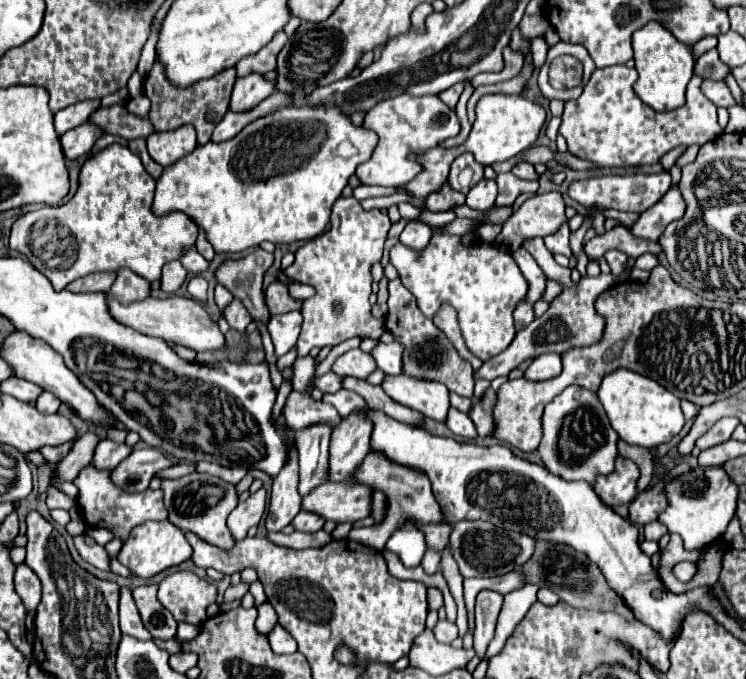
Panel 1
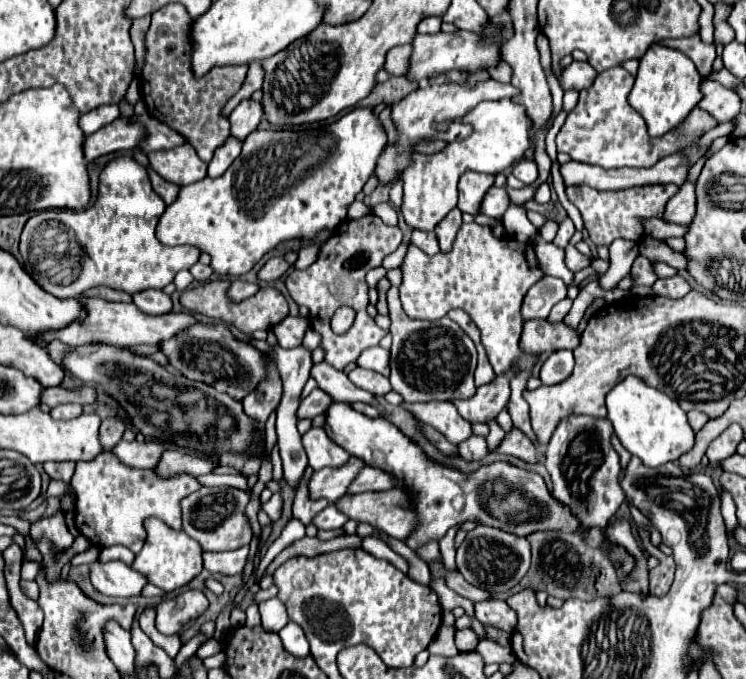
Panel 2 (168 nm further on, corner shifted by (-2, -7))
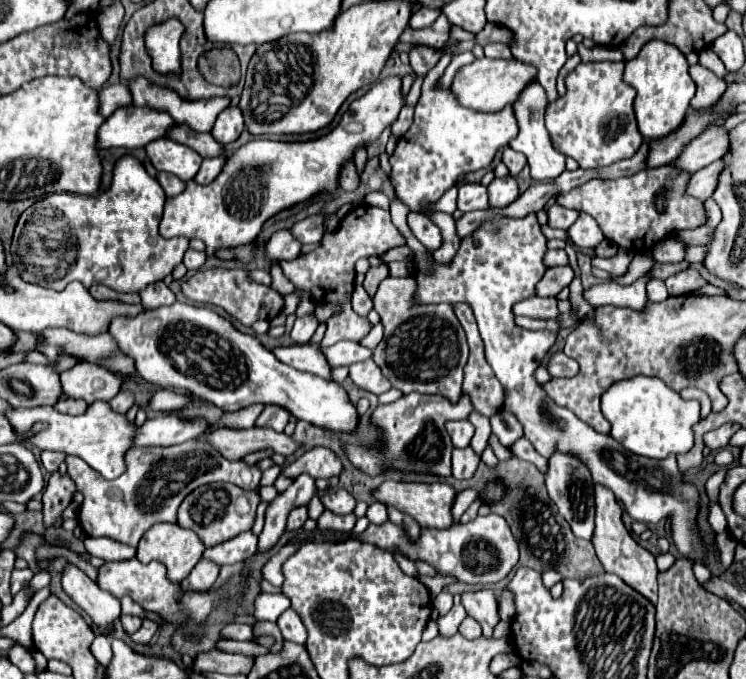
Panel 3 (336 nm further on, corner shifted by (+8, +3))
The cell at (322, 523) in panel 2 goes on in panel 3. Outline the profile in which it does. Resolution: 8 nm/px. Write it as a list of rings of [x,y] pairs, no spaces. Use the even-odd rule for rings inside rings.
[[[338,489],[338,491],[326,491],[322,495],[322,503],[328,511],[332,513],[338,513],[338,515],[348,515],[354,511],[356,507],[356,499],[344,491],[344,489]]]

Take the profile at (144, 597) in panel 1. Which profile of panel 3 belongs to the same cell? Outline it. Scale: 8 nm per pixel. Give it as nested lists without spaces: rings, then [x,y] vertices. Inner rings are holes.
[[[120,615],[120,623],[122,623],[124,631],[126,631],[128,635],[132,635],[132,633],[136,633],[136,631],[140,629],[142,619],[140,619],[140,617],[132,617],[132,615]]]

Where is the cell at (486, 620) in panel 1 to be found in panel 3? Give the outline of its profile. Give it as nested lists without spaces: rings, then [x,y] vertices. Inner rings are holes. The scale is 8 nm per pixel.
[[[492,589],[462,593],[462,605],[466,607],[468,615],[474,617],[482,625],[482,631],[484,631],[482,635],[486,639],[492,639],[492,631],[494,631],[496,623],[500,621],[496,593]]]

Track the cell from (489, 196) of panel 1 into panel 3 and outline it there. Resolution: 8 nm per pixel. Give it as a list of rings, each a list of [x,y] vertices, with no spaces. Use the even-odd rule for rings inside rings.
[[[512,175],[506,177],[496,177],[488,185],[488,195],[490,195],[490,205],[492,207],[506,207],[508,203],[516,201],[520,195],[520,187]]]

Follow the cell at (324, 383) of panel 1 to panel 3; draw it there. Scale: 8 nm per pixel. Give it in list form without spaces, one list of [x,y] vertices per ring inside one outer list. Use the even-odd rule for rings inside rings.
[[[266,405],[260,413],[260,417],[256,419],[256,427],[270,427],[270,429],[282,433],[288,419],[290,419],[290,415],[286,409],[276,407],[276,405]]]

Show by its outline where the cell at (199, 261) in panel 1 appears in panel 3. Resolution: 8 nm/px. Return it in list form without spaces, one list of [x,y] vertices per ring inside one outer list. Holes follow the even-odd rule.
[[[188,249],[186,255],[184,255],[184,265],[188,269],[200,269],[206,261],[206,253],[200,253],[200,251],[194,251],[194,249]]]

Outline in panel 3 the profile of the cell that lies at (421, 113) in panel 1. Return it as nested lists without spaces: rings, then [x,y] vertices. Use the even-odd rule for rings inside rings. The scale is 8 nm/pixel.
[[[476,59],[474,63],[462,67],[454,81],[452,81],[452,91],[458,97],[458,101],[470,109],[476,111],[488,111],[492,109],[494,113],[498,109],[504,109],[506,105],[514,105],[514,101],[520,97],[520,93],[532,83],[536,81],[536,69],[532,69],[532,65],[526,65],[518,59]],[[490,97],[492,97],[492,107],[490,107]]]

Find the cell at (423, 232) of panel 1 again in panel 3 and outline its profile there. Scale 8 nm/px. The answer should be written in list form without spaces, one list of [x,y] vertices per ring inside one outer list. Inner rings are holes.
[[[410,213],[408,215],[408,225],[412,229],[412,233],[416,235],[416,239],[420,243],[424,243],[430,251],[436,251],[440,247],[440,229],[436,223],[432,223],[432,219],[424,213]]]

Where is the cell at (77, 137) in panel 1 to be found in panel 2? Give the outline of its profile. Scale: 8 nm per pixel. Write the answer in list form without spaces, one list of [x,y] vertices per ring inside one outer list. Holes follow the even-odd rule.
[[[120,117],[114,123],[84,137],[84,159],[94,161],[96,157],[114,151],[130,151],[140,143],[142,137],[144,131],[140,125],[128,123],[126,119]]]

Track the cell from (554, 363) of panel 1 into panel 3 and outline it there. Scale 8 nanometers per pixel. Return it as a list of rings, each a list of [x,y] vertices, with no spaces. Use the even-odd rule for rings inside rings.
[[[556,353],[548,363],[548,371],[552,377],[574,377],[578,373],[578,363],[564,353]]]

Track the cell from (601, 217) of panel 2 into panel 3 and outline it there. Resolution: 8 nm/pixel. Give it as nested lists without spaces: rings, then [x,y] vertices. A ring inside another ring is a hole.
[[[664,165],[656,169],[644,169],[632,177],[620,179],[590,179],[584,185],[558,195],[556,205],[566,209],[578,209],[592,215],[604,237],[624,249],[634,253],[646,251],[646,237],[650,235],[650,249],[668,239],[672,233],[684,229],[696,229],[708,221],[704,201],[696,201],[686,193],[692,173],[674,169],[674,165]]]

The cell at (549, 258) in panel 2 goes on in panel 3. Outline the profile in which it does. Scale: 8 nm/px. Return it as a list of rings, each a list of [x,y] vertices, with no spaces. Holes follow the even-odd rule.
[[[644,275],[636,283],[624,287],[618,283],[602,283],[596,285],[588,291],[584,291],[584,297],[590,305],[600,307],[600,305],[614,305],[614,307],[628,307],[634,311],[644,311],[648,305],[648,295],[646,295],[646,283],[650,281],[650,275]]]

